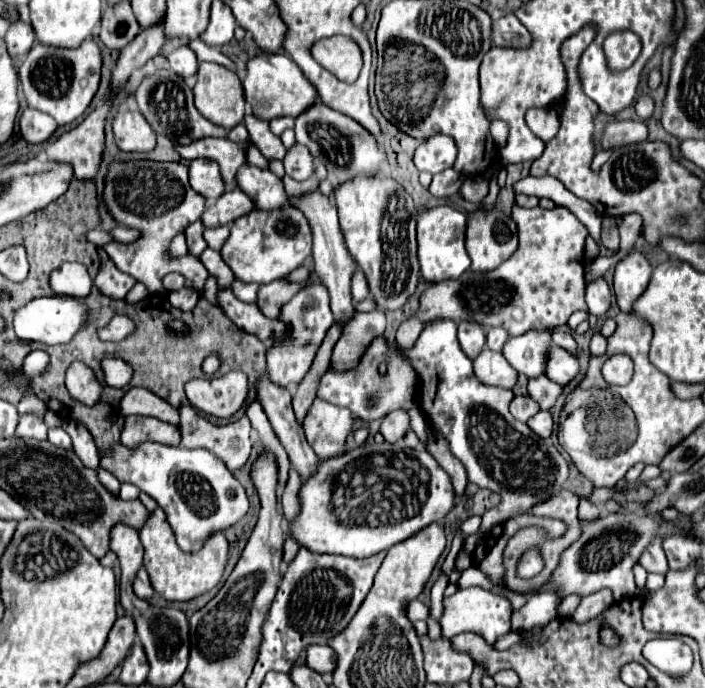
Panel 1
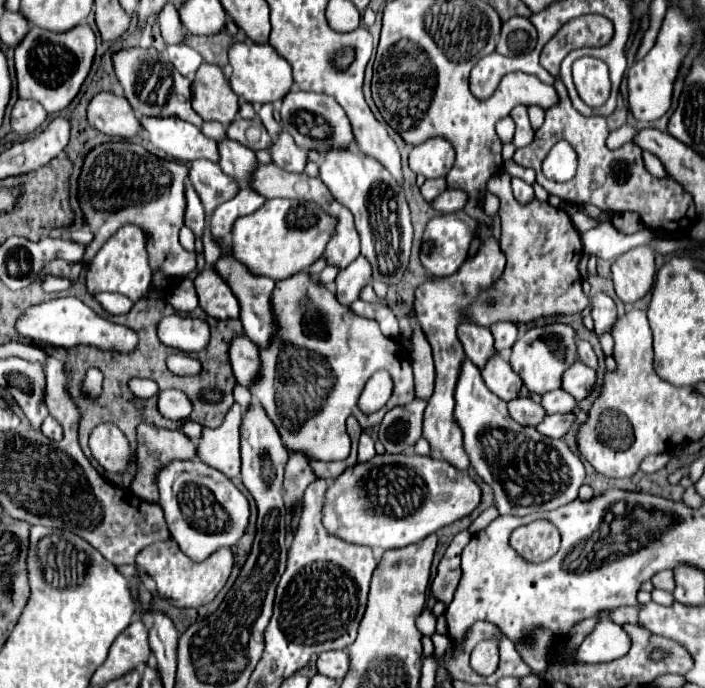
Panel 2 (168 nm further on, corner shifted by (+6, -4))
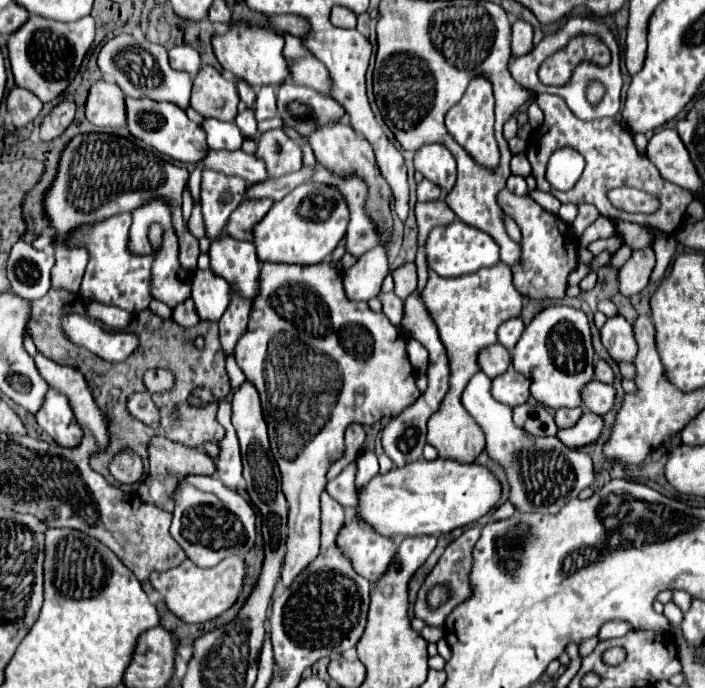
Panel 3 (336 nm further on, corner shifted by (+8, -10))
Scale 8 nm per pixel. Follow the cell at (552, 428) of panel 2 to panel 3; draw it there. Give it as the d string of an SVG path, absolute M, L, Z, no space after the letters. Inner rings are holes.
M583 413L581 419L573 427L559 429L557 439L567 447L581 447L581 445L587 445L599 437L601 425L603 425L603 419L599 415Z

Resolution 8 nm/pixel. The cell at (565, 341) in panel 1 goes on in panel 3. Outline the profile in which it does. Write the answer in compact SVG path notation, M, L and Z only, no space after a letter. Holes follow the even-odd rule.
M603 359L595 361L595 379L601 383L613 383L613 371Z

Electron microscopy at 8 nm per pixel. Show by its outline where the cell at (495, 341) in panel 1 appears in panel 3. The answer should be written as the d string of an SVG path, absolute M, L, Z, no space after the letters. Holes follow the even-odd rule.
M519 317L509 319L507 323L503 323L503 325L499 327L499 331L497 331L497 339L499 339L499 343L501 343L505 349L511 351L511 349L515 347L515 343L519 341L523 329L525 329L525 325L523 325L523 321L521 321Z

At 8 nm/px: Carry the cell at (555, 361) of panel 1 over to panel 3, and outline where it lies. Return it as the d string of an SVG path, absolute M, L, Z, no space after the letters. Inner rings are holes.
M589 381L583 389L581 389L581 399L583 405L597 415L605 415L611 407L613 407L613 399L615 399L615 389L613 385L605 385L599 381Z

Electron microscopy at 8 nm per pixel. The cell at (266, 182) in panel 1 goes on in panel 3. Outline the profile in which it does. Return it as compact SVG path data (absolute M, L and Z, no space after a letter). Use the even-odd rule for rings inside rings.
M205 119L203 129L207 133L207 145L213 151L237 151L243 145L243 135L239 135L239 127L235 127L235 123Z

